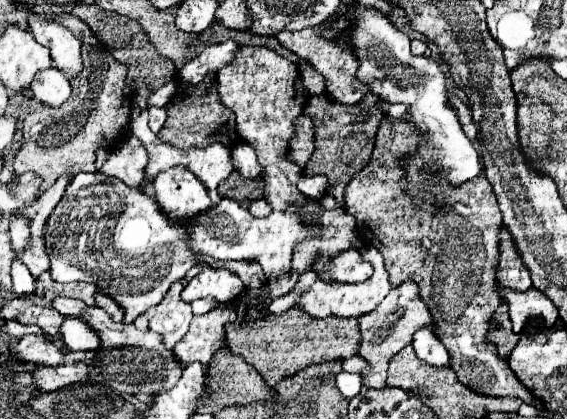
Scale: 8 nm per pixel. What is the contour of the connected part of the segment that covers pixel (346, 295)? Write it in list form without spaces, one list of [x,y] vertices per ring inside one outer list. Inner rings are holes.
[[[365,246],[360,249],[360,253],[365,260],[368,260],[374,267],[374,276],[368,278],[366,282],[360,284],[340,284],[340,282],[322,282],[316,280],[296,302],[296,306],[300,306],[302,310],[306,310],[310,316],[314,318],[326,318],[326,316],[342,316],[342,318],[350,318],[350,316],[362,316],[370,310],[374,310],[384,296],[392,290],[388,272],[384,268],[384,260],[380,258],[378,250],[372,246]]]

